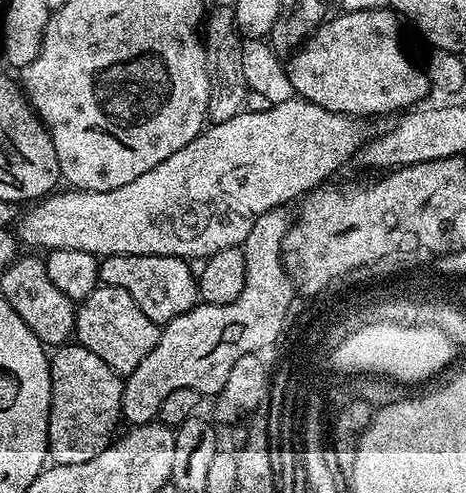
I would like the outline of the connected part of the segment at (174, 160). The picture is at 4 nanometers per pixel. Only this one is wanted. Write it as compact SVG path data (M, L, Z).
M297 97L276 105L263 106L263 111L249 111L243 109L238 115L230 117L226 121L219 123L211 122L199 135L184 149L179 149L172 153L172 157L160 161L160 165L155 165L153 169L148 169L141 177L136 177L136 181L128 181L128 185L120 185L120 189L111 191L80 191L77 189L59 190L51 193L35 202L30 212L23 214L16 223L16 235L27 248L46 247L47 252L56 249L84 249L88 253L105 257L108 255L175 255L187 261L205 261L212 253L220 253L220 249L229 247L241 247L242 242L248 237L248 232L252 230L252 225L266 211L271 211L273 207L293 204L301 200L302 196L312 191L314 188L325 184L349 159L353 160L358 152L362 150L363 143L368 138L368 132L361 118L353 115L334 115L328 109L324 109L315 103L309 103L306 99Z

